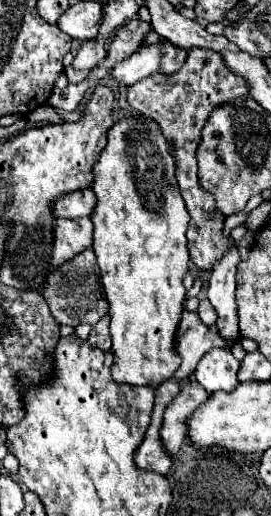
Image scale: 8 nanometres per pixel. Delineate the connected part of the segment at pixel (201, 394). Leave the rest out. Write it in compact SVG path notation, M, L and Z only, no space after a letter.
M183 384L181 392L165 410L161 438L169 454L177 454L185 440L185 420L209 398L209 392L201 384Z

